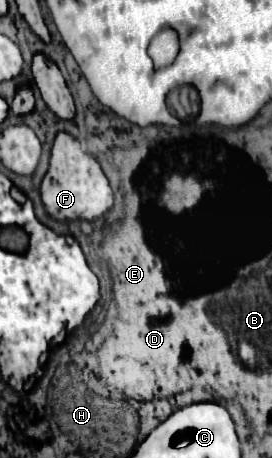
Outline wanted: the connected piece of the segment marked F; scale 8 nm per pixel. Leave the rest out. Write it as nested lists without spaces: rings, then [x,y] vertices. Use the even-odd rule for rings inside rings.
[[[59,132],[55,138],[51,166],[41,184],[41,202],[45,206],[45,212],[53,220],[61,220],[61,222],[65,220],[95,222],[99,216],[103,216],[113,208],[113,192],[99,162],[87,156],[71,134]]]

